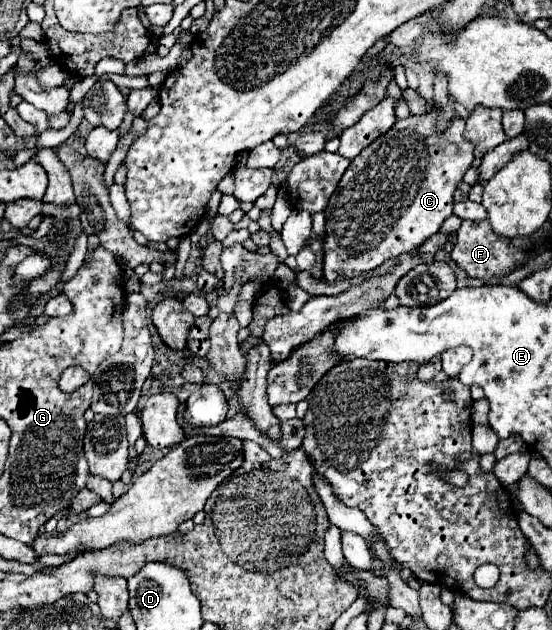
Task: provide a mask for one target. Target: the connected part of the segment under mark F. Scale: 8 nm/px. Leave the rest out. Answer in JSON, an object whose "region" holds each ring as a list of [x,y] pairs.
{"region":[[[462,220],[462,226],[456,232],[456,246],[450,256],[460,268],[468,272],[468,276],[480,278],[480,280],[502,278],[508,272],[512,272],[516,264],[528,258],[528,254],[512,248],[510,240],[502,240],[502,236],[494,236],[488,220]]]}

